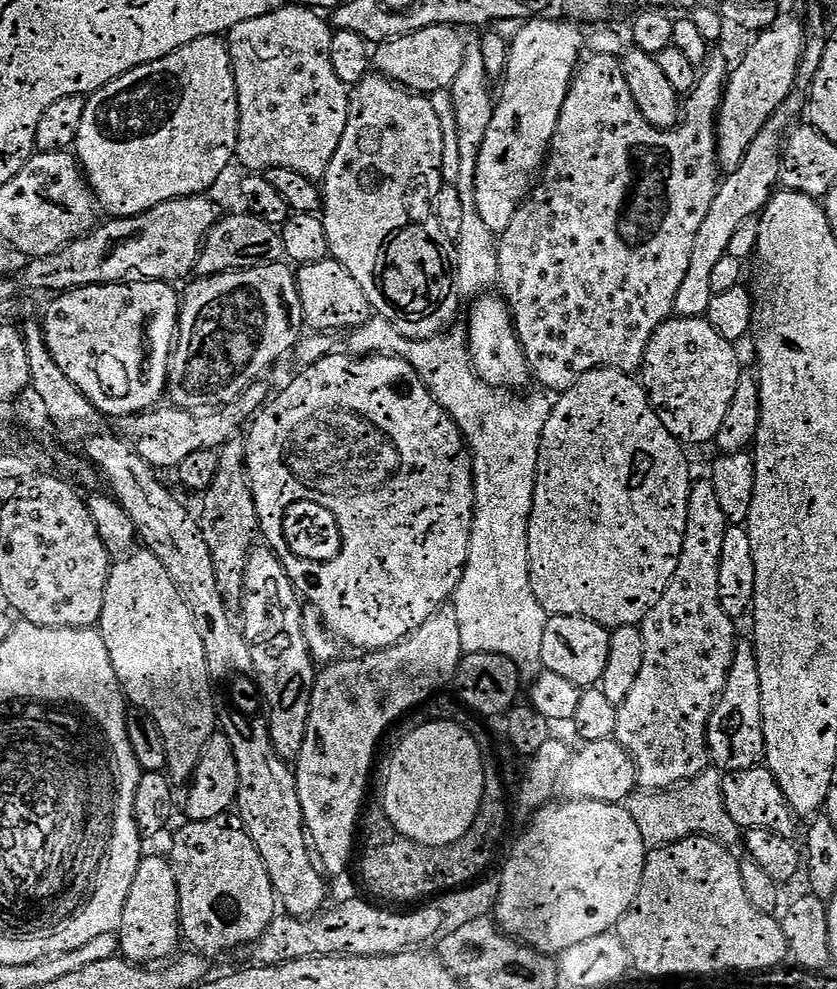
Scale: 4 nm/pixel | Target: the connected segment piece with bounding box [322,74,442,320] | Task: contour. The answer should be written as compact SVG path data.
M369 74L351 89L346 130L322 181L322 221L331 259L343 266L358 286L362 286L371 311L387 320L392 316L392 308L384 304L384 296L380 296L376 284L372 284L376 248L380 248L380 240L384 240L396 224L408 224L408 220L424 220L424 216L428 216L424 208L433 208L434 201L424 196L424 188L441 188L441 166L442 122L438 122L438 114L434 114L434 106L427 95L401 88L384 74Z

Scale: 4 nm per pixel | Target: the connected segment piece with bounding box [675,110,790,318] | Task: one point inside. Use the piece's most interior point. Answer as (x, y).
(745, 192)

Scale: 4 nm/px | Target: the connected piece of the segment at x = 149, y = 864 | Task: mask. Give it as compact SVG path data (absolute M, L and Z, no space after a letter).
M148 856L137 866L120 912L119 955L134 964L148 966L175 957L179 944L182 944L180 903L174 870L165 857L163 860L160 856Z

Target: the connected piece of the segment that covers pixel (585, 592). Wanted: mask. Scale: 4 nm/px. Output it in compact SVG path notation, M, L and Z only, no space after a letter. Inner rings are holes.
M595 368L553 403L552 413L540 439L534 506L528 527L530 582L534 598L538 598L538 602L548 611L549 616L581 616L593 625L601 624L602 627L608 628L607 630L615 630L639 625L646 618L646 614L650 614L652 607L662 598L666 586L670 586L670 578L674 578L674 570L678 570L678 558L682 554L688 499L694 483L693 477L688 477L688 460L683 451L685 452L685 449L680 441L672 437L670 430L666 430L666 426L658 418L643 383L635 375L619 372L617 368Z

